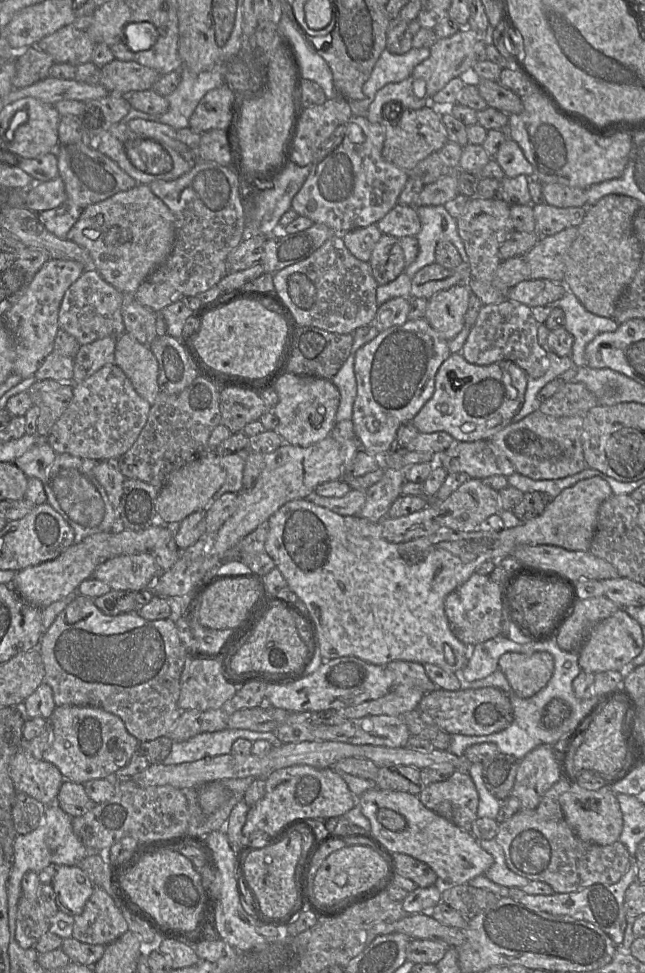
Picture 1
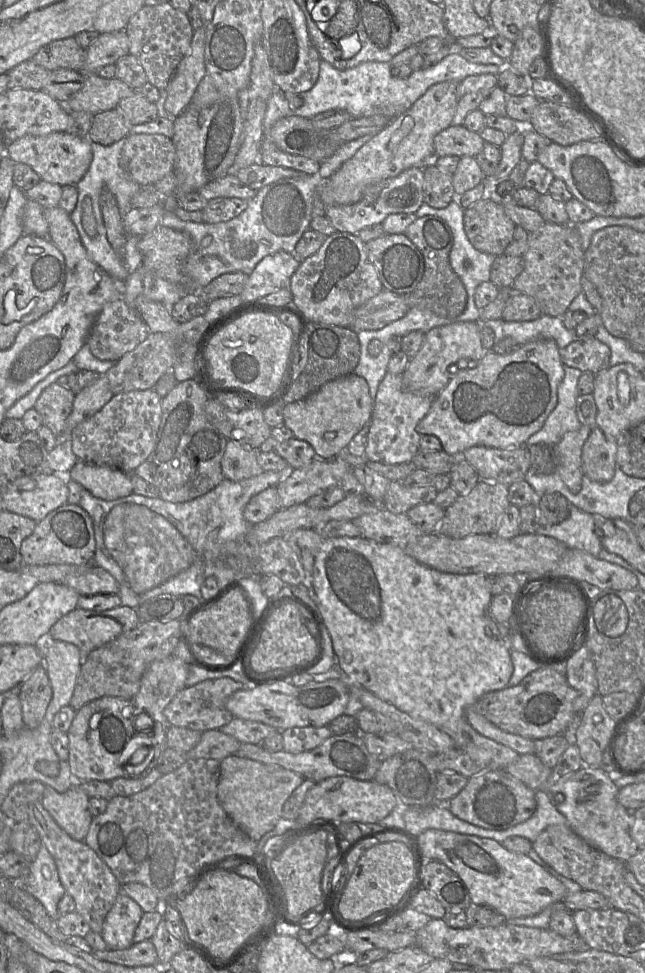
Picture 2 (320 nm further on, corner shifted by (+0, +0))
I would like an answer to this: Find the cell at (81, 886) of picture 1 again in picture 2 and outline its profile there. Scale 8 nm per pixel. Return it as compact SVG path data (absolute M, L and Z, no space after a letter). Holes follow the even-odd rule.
M120 892L106 915L100 933L107 949L122 950L133 944L135 930L144 911L124 892Z

